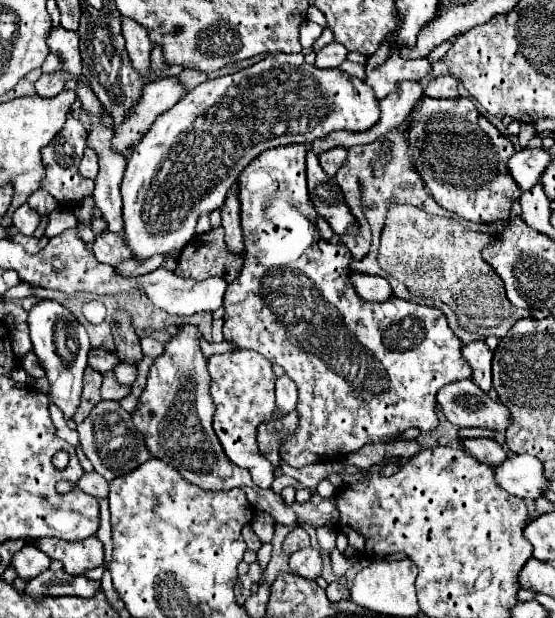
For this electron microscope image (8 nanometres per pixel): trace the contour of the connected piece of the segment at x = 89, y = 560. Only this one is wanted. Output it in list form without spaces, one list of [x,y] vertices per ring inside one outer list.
[[[96,535],[74,543],[62,539],[28,539],[28,543],[30,541],[50,559],[60,559],[64,571],[70,575],[84,575],[88,569],[104,563],[104,547]]]

